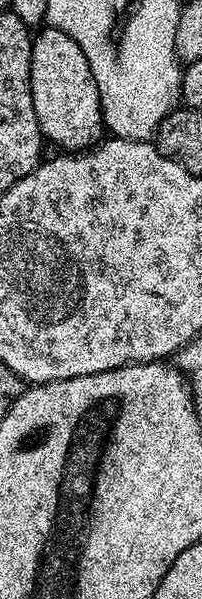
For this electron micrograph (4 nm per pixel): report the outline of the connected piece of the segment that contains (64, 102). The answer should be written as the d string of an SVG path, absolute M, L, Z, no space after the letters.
M46 26L41 29L42 33L35 35L32 40L32 58L30 59L30 85L32 86L32 102L36 110L36 118L38 125L42 131L43 137L47 141L50 140L54 144L59 144L62 150L89 150L99 143L104 136L104 125L102 122L102 103L100 102L100 94L96 86L96 78L92 74L92 70L88 66L88 58L84 58L84 50L80 50L80 46L69 36L64 34L64 30L56 30L55 28Z

